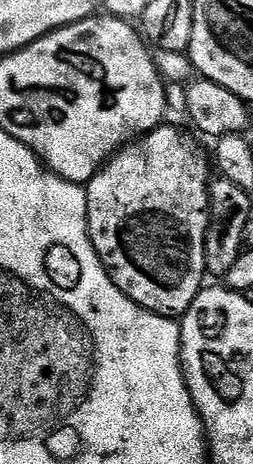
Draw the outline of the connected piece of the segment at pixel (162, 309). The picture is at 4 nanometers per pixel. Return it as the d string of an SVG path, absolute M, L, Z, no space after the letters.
M161 125L149 131L147 135L127 144L119 153L112 156L97 175L86 185L88 193L88 236L98 253L98 257L104 262L108 276L118 285L118 289L130 301L150 311L154 315L166 315L169 317L183 317L190 309L190 305L198 297L198 293L205 286L206 272L204 270L204 246L208 236L208 220L210 218L210 178L208 179L208 167L210 171L210 159L200 152L200 147L184 131L176 127Z

